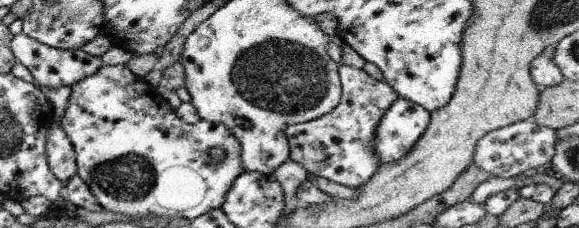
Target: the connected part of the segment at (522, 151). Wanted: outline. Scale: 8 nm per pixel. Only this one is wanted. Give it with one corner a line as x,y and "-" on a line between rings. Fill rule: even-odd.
529,117
524,121
484,134
475,143
472,164
489,177
500,177
501,179
542,171
547,169
552,159
556,138
556,130
538,126
534,118

